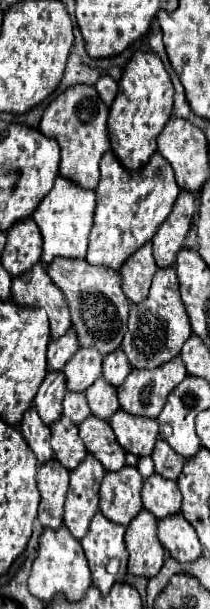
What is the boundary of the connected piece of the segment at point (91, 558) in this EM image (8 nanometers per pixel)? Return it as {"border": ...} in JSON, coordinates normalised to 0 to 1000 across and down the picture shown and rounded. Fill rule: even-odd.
{"border":[[[462,842],[433,856],[424,875],[386,885],[386,895],[414,911],[433,941],[443,941],[443,961],[481,974],[510,974],[538,964],[538,957],[576,954],[605,941],[595,865],[567,859],[538,859],[510,849],[490,849],[481,842]],[[538,915],[576,921],[557,944],[510,941],[510,924]]]}

